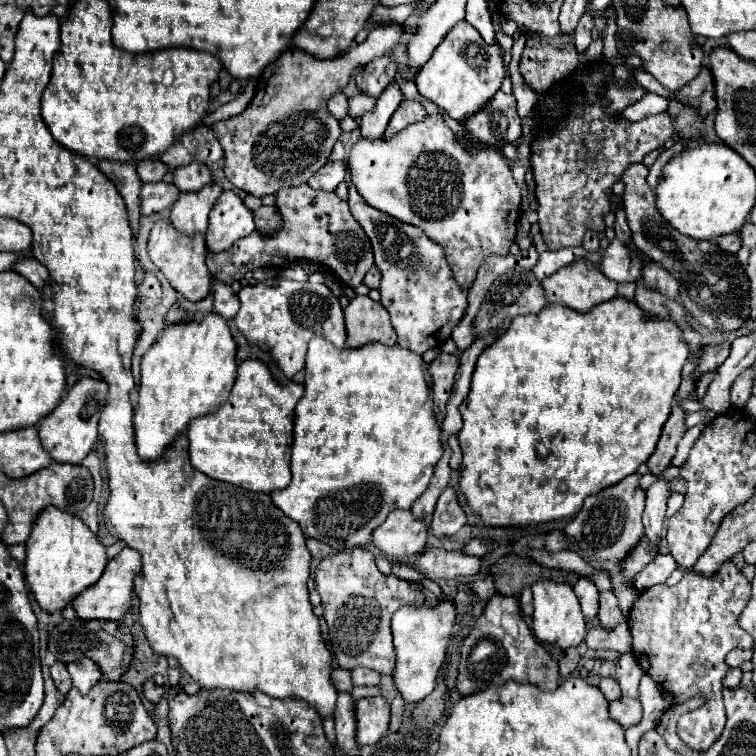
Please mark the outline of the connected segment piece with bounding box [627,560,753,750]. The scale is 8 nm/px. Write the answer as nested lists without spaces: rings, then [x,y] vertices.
[[[727,560],[727,564],[721,564],[721,572],[713,576],[713,580],[705,580],[705,576],[693,576],[693,570],[689,570],[683,580],[677,586],[659,584],[653,588],[643,590],[627,618],[629,632],[633,636],[631,640],[631,652],[635,654],[641,668],[673,698],[671,706],[683,704],[685,700],[691,700],[693,696],[703,696],[705,704],[697,710],[685,712],[677,724],[679,738],[689,744],[695,750],[707,750],[723,732],[725,726],[725,708],[723,708],[723,678],[729,670],[725,658],[729,652],[737,648],[753,648],[753,638],[739,628],[739,614],[747,606],[751,596],[751,582],[745,578],[745,574],[735,566],[735,562]]]

